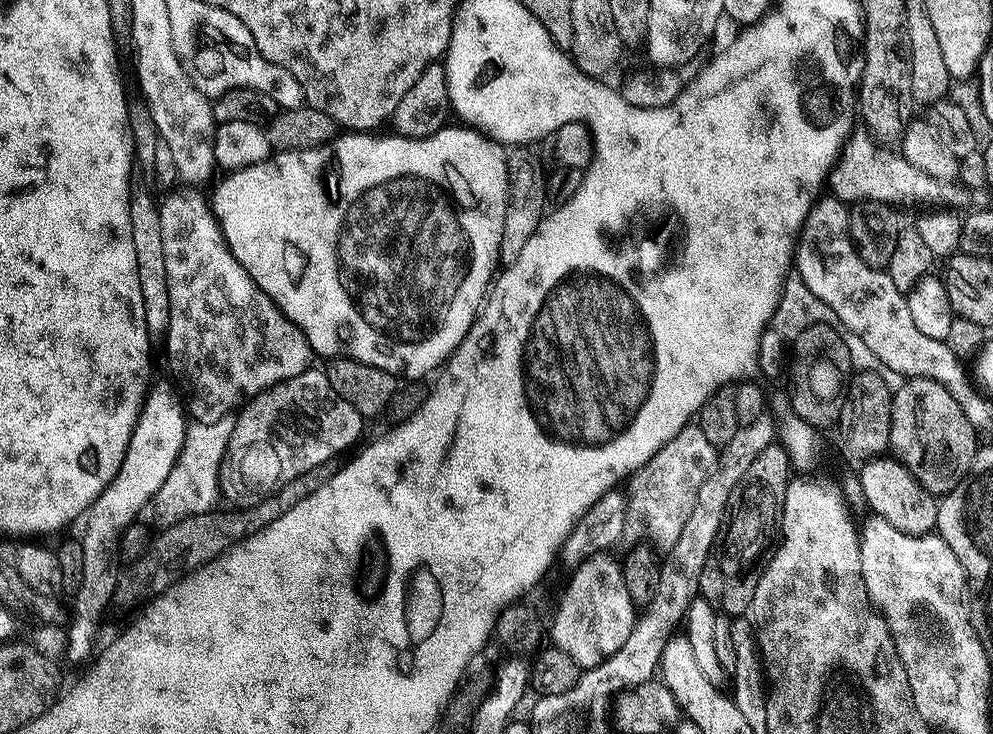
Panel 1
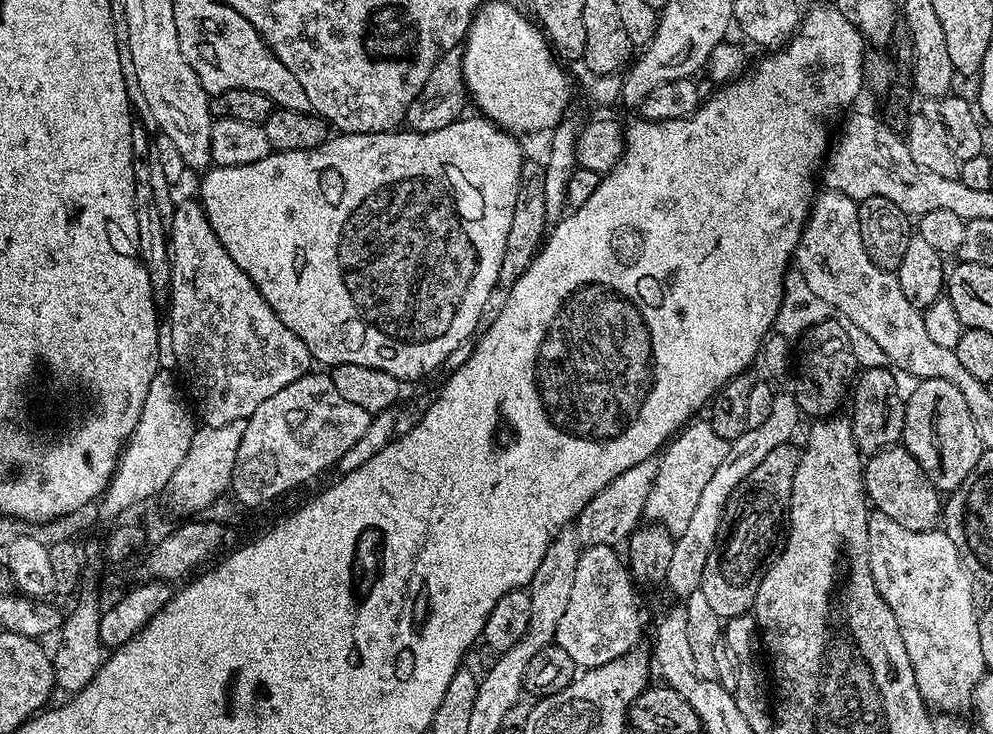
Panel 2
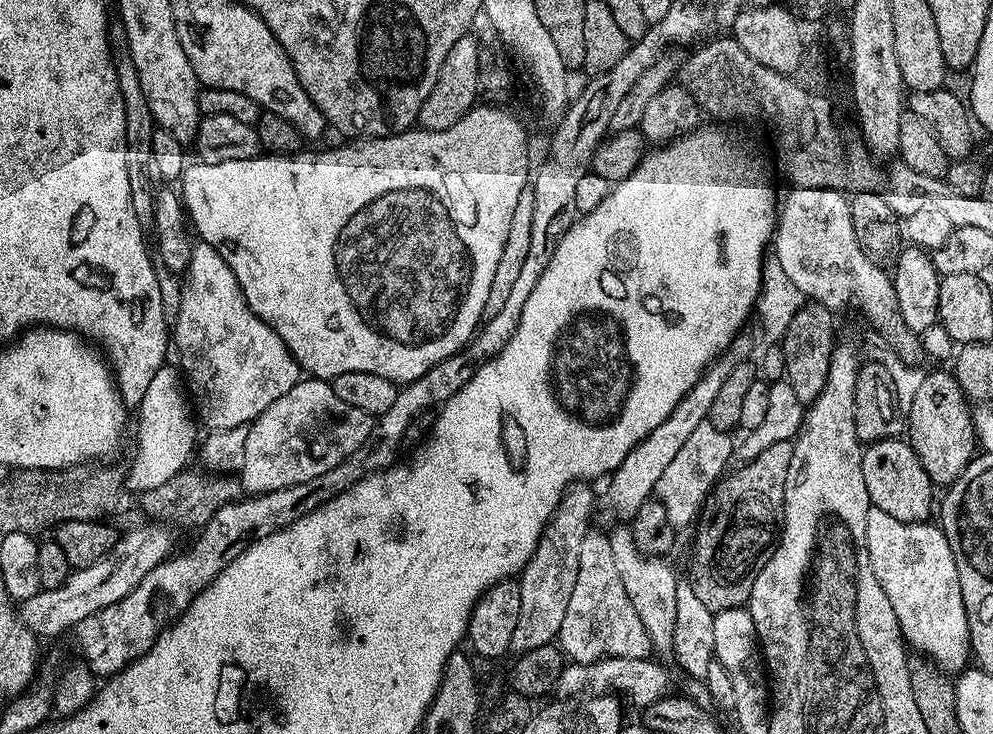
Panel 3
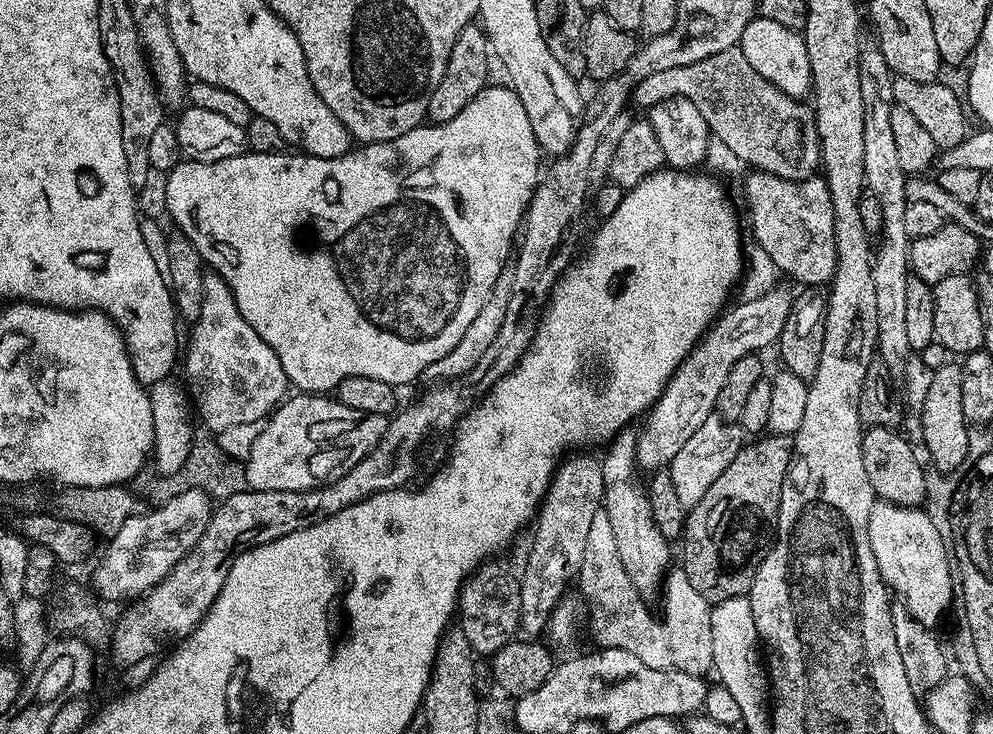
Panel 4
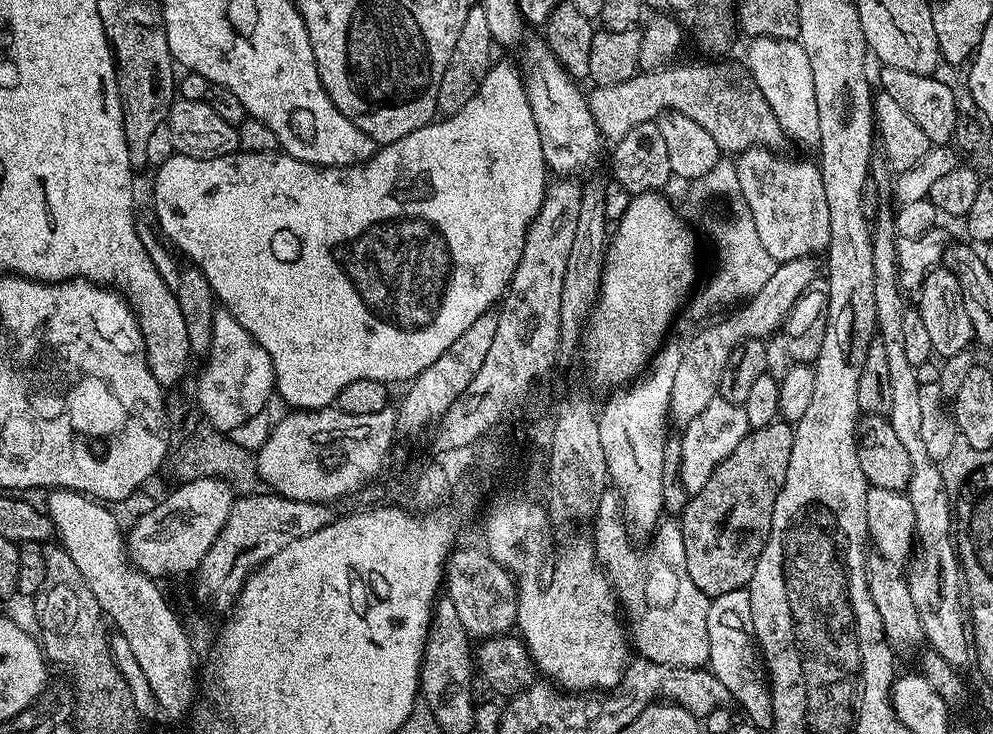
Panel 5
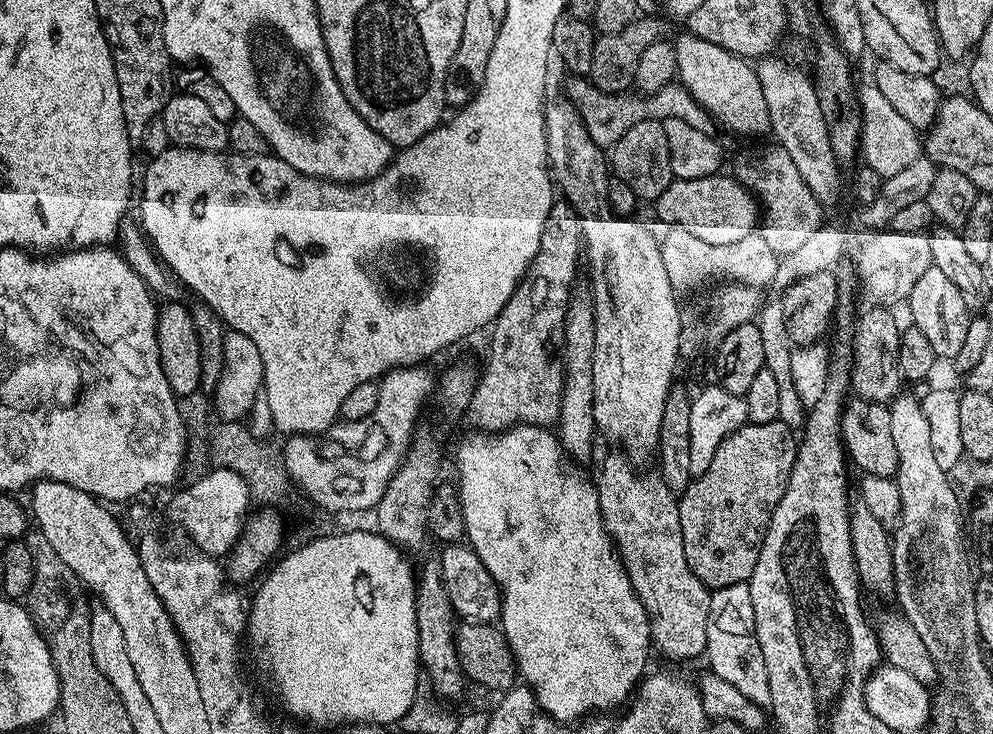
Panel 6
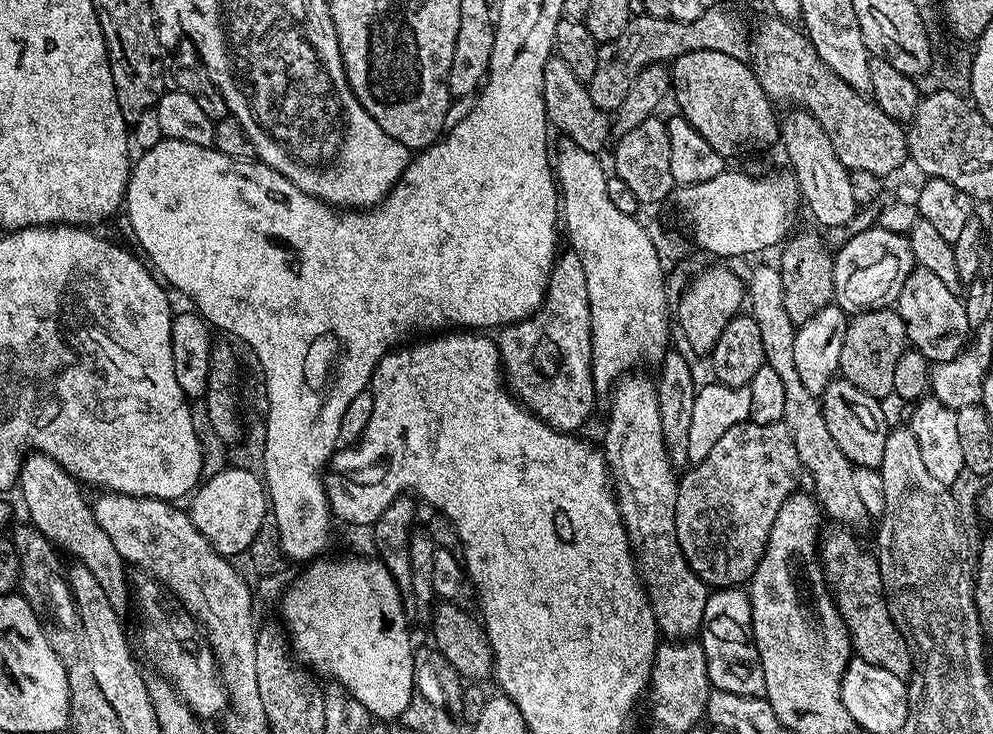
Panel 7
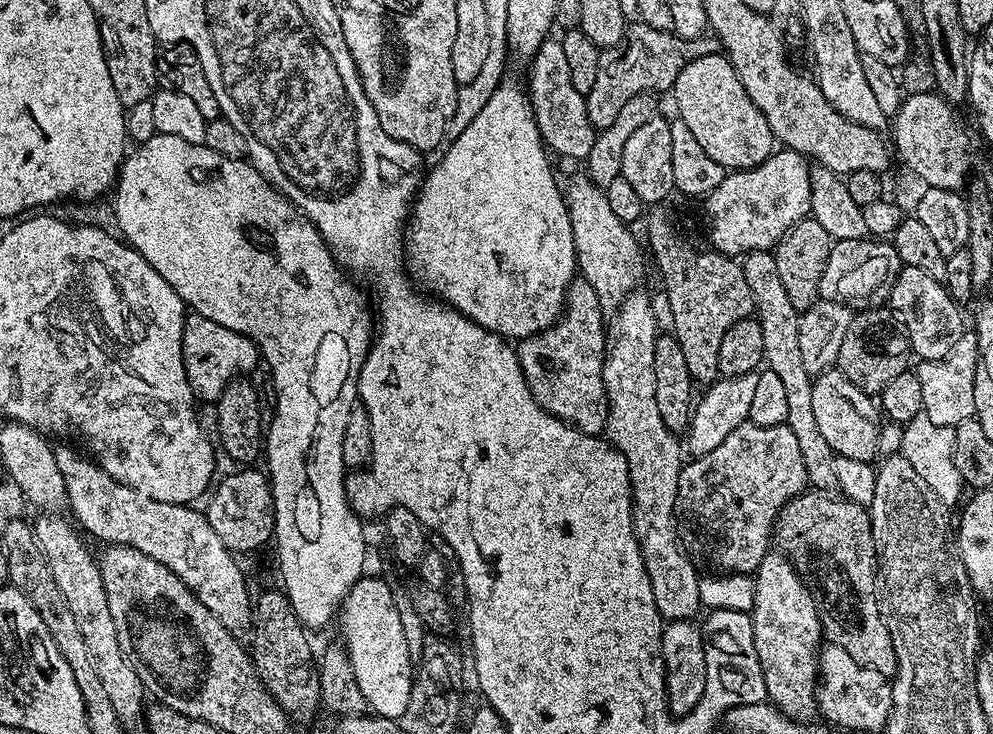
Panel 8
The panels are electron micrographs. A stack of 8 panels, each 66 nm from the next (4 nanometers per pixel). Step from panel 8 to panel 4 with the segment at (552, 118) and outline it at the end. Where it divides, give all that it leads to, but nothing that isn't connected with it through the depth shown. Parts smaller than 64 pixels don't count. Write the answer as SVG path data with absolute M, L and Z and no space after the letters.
M739 46L722 50L719 54L710 54L702 62L690 62L690 66L674 66L674 70L658 70L650 78L642 78L634 91L634 104L641 110L653 108L666 98L688 98L706 118L706 126L713 137L722 139L730 149L753 169L769 172L783 180L809 180L821 171L820 139L816 129L816 113L799 99L787 96L766 78L760 76L754 67L746 62Z

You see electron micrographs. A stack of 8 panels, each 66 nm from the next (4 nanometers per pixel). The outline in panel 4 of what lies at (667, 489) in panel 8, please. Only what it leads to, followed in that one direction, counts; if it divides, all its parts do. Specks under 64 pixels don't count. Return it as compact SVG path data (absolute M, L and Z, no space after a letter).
M603 510L591 519L578 575L579 582L588 599L588 628L600 648L627 650L641 662L646 662L646 666L654 666L654 670L673 668L703 677L713 671L714 630L710 626L712 610L708 600L702 598L698 590L694 590L682 566L673 567L666 576L668 601L664 604L664 617L655 620L651 610L644 605L647 603L630 582L622 566L622 558L618 558L614 530L610 526L608 513Z

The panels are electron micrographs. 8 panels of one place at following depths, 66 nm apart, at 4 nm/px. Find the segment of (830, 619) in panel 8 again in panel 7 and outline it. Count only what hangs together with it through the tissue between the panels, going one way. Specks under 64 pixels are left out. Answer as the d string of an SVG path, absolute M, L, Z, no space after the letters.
M839 531L823 537L822 567L827 583L834 593L836 606L840 609L840 616L848 627L855 655L866 663L873 664L875 668L890 670L890 674L895 676L911 677L914 672L914 652L909 641L902 635L884 598L876 557L855 540L857 537L851 531Z

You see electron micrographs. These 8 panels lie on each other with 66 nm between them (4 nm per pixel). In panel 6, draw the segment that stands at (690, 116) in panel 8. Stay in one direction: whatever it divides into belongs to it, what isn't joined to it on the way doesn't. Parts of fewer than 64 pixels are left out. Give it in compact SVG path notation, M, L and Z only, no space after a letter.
M688 30L675 37L674 46L679 83L707 110L717 125L722 124L742 136L767 135L771 131L770 114L756 68L745 57L700 39Z

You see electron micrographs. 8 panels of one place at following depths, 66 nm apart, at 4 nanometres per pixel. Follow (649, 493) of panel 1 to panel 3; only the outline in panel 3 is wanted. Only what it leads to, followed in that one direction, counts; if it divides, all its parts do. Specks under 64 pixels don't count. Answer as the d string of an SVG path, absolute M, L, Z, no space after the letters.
M710 422L700 424L698 430L694 430L694 434L686 438L682 450L678 450L678 455L670 461L670 466L666 466L662 478L658 478L654 496L666 508L669 522L674 529L681 530L691 520L693 523L699 517L710 493L725 475L724 467L727 466L728 459L730 461L733 459L734 440L731 440L732 438L729 433L714 427Z

